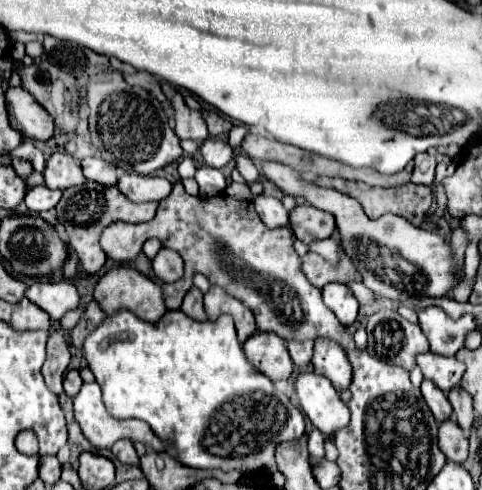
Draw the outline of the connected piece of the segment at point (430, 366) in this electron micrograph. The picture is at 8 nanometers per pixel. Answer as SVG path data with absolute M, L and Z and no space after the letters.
M433 352L419 354L417 366L421 368L423 376L427 380L435 382L435 386L439 386L443 392L449 392L453 386L457 386L465 372L465 366L461 362L457 362L457 358L439 356Z

